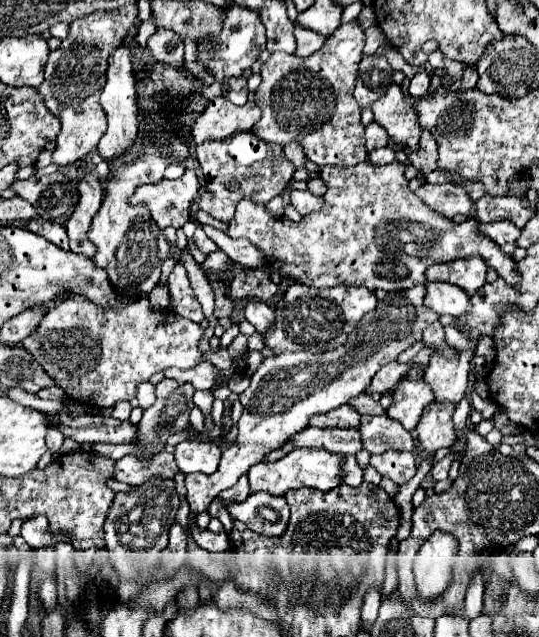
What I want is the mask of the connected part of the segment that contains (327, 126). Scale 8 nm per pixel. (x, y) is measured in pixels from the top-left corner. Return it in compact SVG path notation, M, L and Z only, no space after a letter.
M350 21L340 25L324 43L324 47L312 57L304 59L304 63L292 63L292 55L288 53L272 53L270 59L262 65L262 85L256 91L256 103L268 105L268 143L286 145L290 141L298 141L304 145L306 157L318 167L338 165L352 167L366 161L368 153L364 147L364 125L360 121L360 107L352 95L354 81L358 73L358 63L362 59L364 47L364 29L358 21Z

